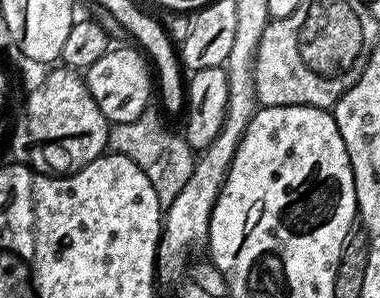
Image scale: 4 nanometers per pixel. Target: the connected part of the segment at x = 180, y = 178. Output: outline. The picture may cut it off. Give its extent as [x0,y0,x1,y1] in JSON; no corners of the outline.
[109,110,195,206]

